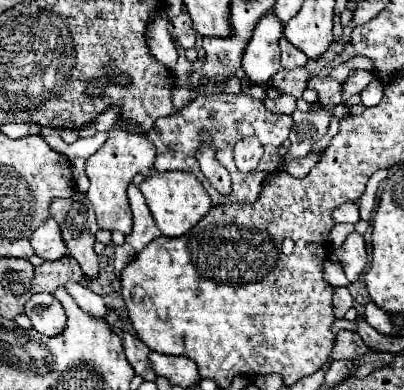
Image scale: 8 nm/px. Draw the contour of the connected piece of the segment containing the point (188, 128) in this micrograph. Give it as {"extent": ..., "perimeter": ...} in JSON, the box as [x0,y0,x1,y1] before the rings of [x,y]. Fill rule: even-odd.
{"extent":[147,94,291,204],"perimeter":[[[199,94],[195,100],[191,100],[183,110],[179,110],[173,116],[165,116],[159,118],[155,122],[155,126],[151,128],[151,132],[147,134],[147,138],[155,144],[157,148],[157,158],[155,158],[155,170],[185,170],[191,172],[199,178],[199,182],[205,186],[205,190],[209,192],[213,204],[229,204],[229,202],[237,202],[237,204],[253,204],[257,202],[263,182],[273,176],[275,172],[279,172],[279,166],[271,166],[273,156],[279,160],[277,150],[279,146],[287,140],[289,130],[291,130],[291,116],[279,116],[275,112],[267,112],[265,104],[261,100],[255,100],[253,96],[247,94]],[[201,132],[209,132],[213,136],[213,144],[217,150],[217,160],[229,170],[231,180],[233,180],[233,192],[229,196],[221,196],[209,182],[207,178],[201,174],[199,170],[199,162],[195,160],[195,152],[199,150],[199,134]],[[247,136],[255,136],[259,138],[259,142],[263,144],[263,158],[259,162],[259,166],[255,170],[251,170],[249,174],[239,172],[239,168],[233,162],[233,146],[247,138]]]}

